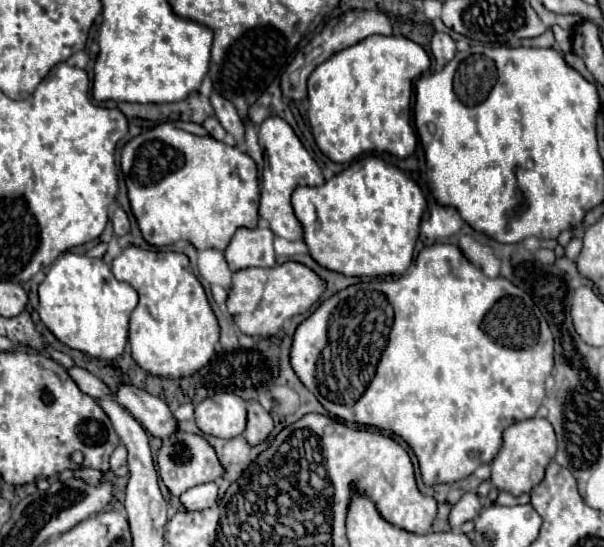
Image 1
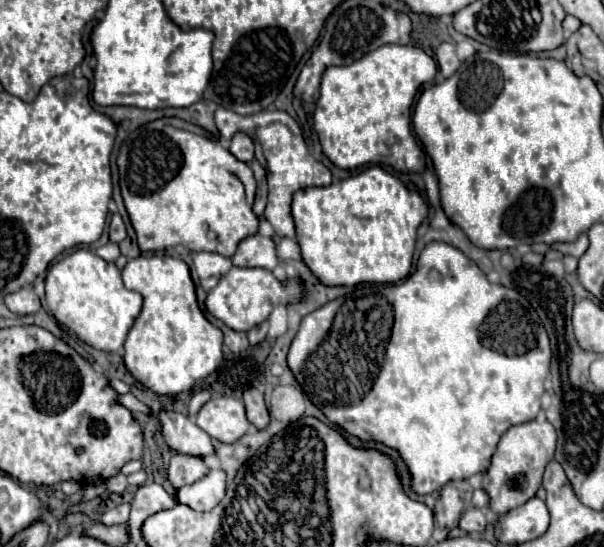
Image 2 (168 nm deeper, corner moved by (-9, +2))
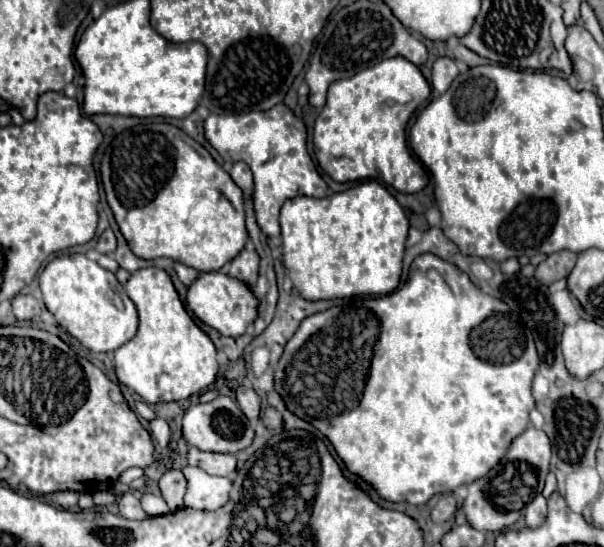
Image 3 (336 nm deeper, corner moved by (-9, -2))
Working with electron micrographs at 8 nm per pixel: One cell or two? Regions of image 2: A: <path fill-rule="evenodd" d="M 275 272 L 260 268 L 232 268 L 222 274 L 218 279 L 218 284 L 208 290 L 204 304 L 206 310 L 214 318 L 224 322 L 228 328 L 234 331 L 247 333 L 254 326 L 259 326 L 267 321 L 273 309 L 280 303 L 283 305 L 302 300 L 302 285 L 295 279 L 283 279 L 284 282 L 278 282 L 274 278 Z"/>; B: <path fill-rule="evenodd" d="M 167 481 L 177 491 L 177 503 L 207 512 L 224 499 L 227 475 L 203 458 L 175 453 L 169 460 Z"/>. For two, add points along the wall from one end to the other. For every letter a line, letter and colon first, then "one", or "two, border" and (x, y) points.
A: one
B: two, border (210, 465), (204, 475), (176, 490)

